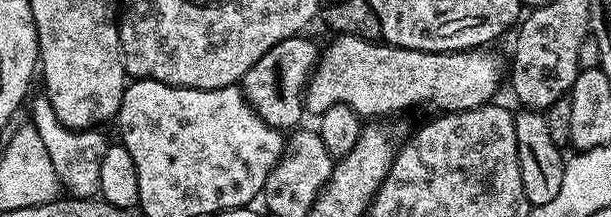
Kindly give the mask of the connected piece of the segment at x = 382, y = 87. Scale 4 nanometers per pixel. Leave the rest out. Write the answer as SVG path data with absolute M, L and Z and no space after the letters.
M337 36L329 49L320 53L317 67L305 88L305 110L310 117L316 118L331 106L351 106L358 116L389 116L392 112L409 112L422 104L425 108L438 108L441 114L466 112L481 108L494 99L493 96L503 84L501 60L488 47L471 48L467 52L420 52L397 48L375 40L364 40L354 36Z

